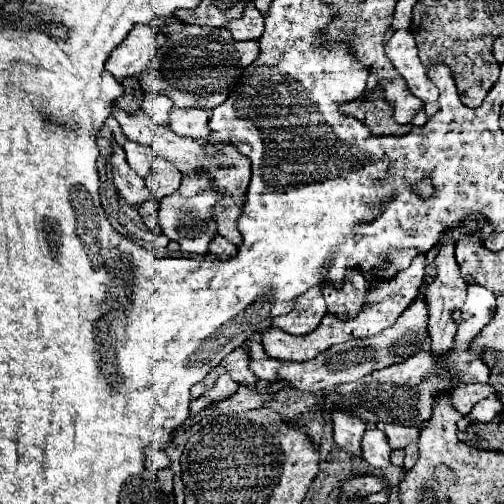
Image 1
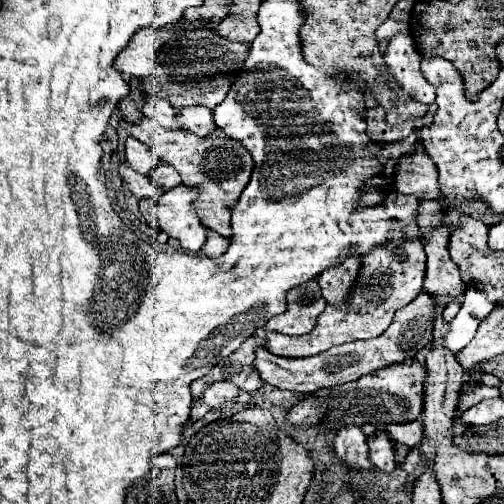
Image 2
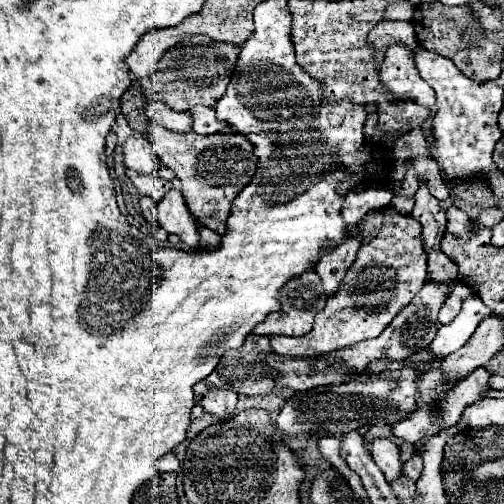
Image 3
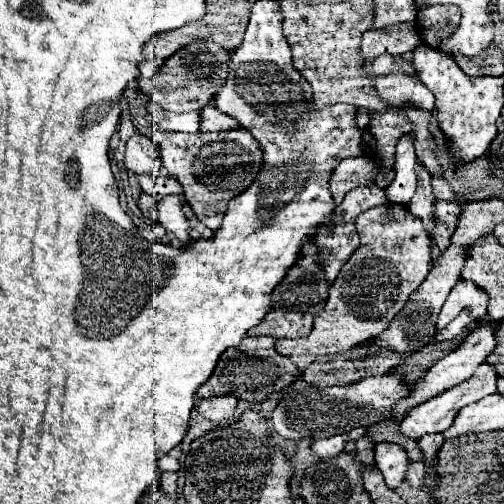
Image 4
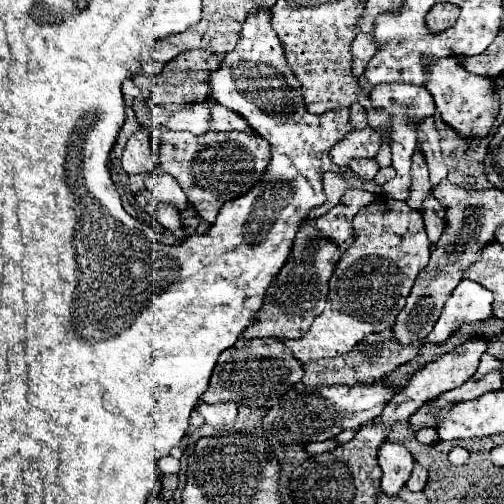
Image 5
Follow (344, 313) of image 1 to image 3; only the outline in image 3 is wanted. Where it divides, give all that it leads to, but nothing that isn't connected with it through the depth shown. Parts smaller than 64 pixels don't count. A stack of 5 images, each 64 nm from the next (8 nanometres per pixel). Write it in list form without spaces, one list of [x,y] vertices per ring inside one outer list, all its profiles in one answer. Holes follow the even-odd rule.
[[[348,236],[344,244],[338,244],[336,248],[332,248],[332,252],[324,252],[324,256],[320,256],[314,270],[320,274],[326,294],[334,294],[338,290],[344,278],[344,272],[350,268],[350,264],[356,258],[358,248],[360,248],[360,242],[356,240],[356,236]]]

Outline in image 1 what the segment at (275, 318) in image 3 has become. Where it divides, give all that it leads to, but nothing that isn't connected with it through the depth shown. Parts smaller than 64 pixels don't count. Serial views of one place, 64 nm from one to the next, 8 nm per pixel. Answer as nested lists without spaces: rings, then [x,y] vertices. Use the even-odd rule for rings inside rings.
[[[310,288],[308,292],[304,292],[304,296],[296,296],[292,312],[286,316],[276,316],[276,320],[272,320],[272,326],[288,334],[302,336],[312,332],[320,324],[324,314],[326,302],[322,298],[320,288]]]

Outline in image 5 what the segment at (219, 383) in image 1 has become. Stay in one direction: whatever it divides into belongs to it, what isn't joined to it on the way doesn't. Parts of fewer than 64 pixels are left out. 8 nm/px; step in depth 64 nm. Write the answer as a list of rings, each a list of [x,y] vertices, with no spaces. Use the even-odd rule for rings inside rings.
[[[224,402],[224,404],[200,404],[198,412],[202,414],[204,422],[212,428],[228,428],[236,422],[236,404]]]

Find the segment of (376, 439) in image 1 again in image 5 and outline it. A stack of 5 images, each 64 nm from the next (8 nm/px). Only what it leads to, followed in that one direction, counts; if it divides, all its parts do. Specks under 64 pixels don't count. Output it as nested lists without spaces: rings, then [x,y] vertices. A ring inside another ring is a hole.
[[[384,442],[378,450],[378,464],[382,468],[382,492],[398,496],[414,468],[414,458],[402,444]]]

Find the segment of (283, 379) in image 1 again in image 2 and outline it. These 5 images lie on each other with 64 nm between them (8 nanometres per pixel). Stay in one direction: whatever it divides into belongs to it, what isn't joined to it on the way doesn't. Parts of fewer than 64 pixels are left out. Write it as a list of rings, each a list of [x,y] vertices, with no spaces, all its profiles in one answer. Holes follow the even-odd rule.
[[[420,292],[408,306],[396,312],[394,322],[372,340],[358,340],[344,346],[334,346],[322,354],[316,354],[312,358],[282,358],[272,352],[268,352],[264,346],[256,348],[256,360],[254,366],[260,374],[260,378],[274,388],[280,390],[292,390],[310,394],[320,388],[332,388],[338,384],[346,384],[352,380],[358,380],[364,374],[370,374],[374,370],[386,368],[390,364],[400,364],[406,360],[412,360],[418,350],[428,346],[432,342],[432,328],[436,318],[436,300],[428,296],[428,292]]]

